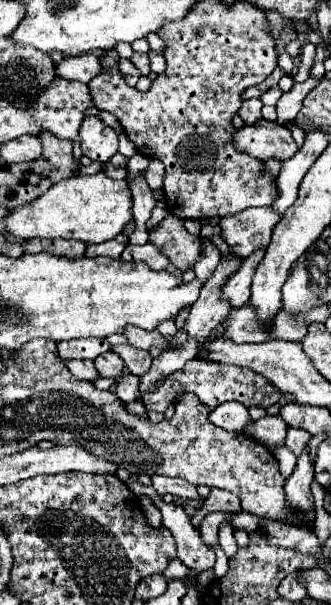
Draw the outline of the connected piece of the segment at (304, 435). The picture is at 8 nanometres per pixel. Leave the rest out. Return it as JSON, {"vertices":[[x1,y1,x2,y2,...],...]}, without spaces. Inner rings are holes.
{"vertices":[[288,427,286,429,286,439,284,439,284,445,288,449,294,451,294,455,300,455,304,451,304,447,308,445,312,435,308,435,308,431,300,431,296,427]]}

